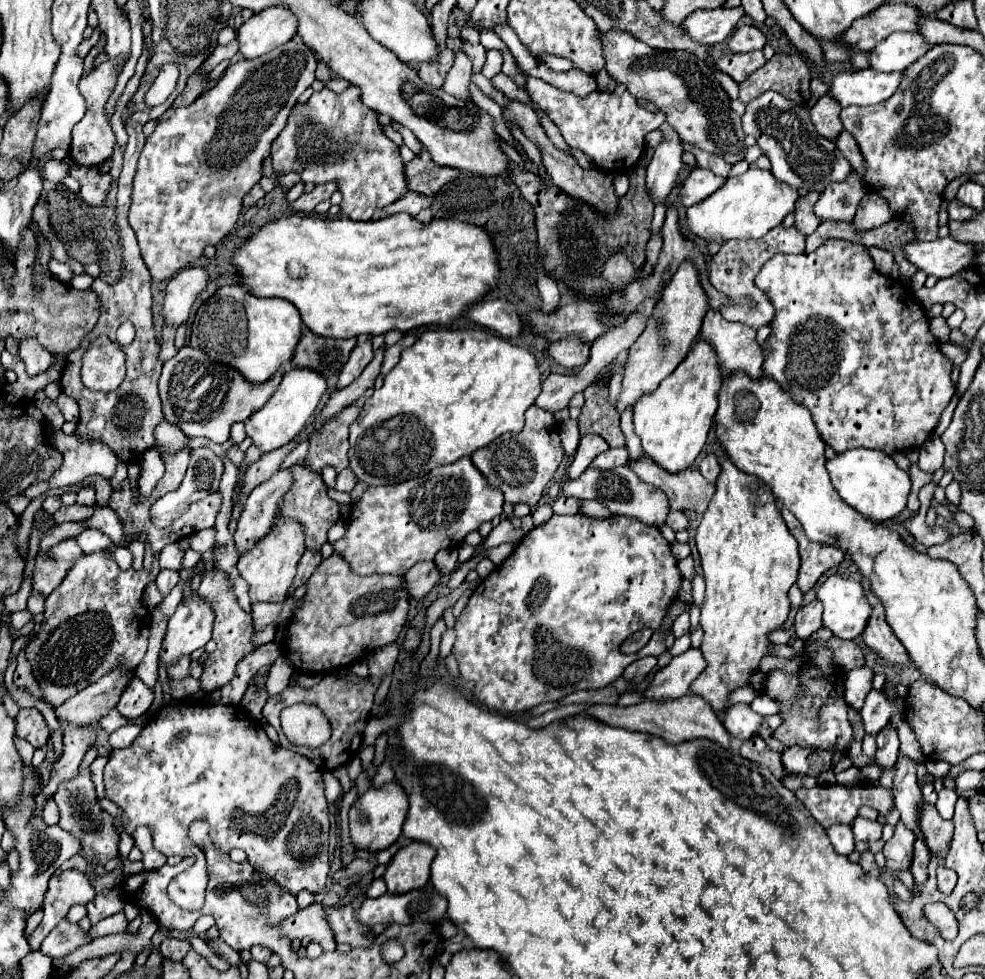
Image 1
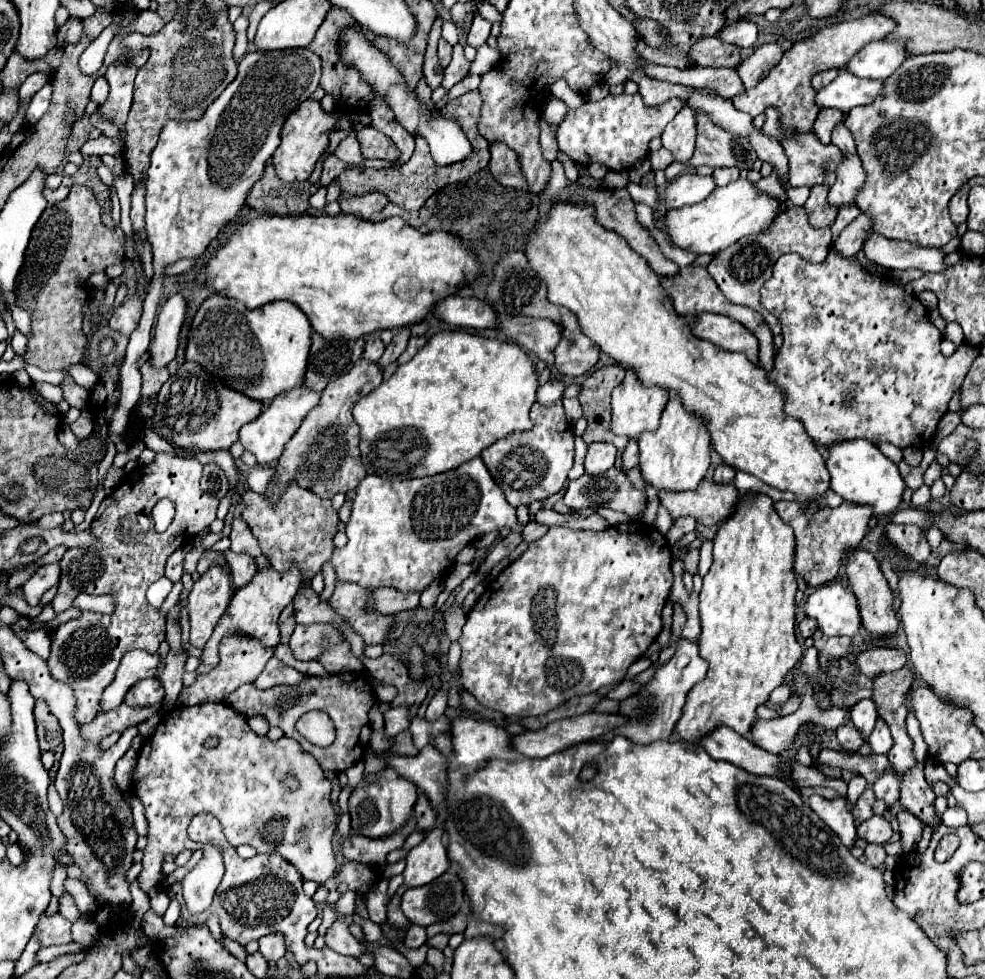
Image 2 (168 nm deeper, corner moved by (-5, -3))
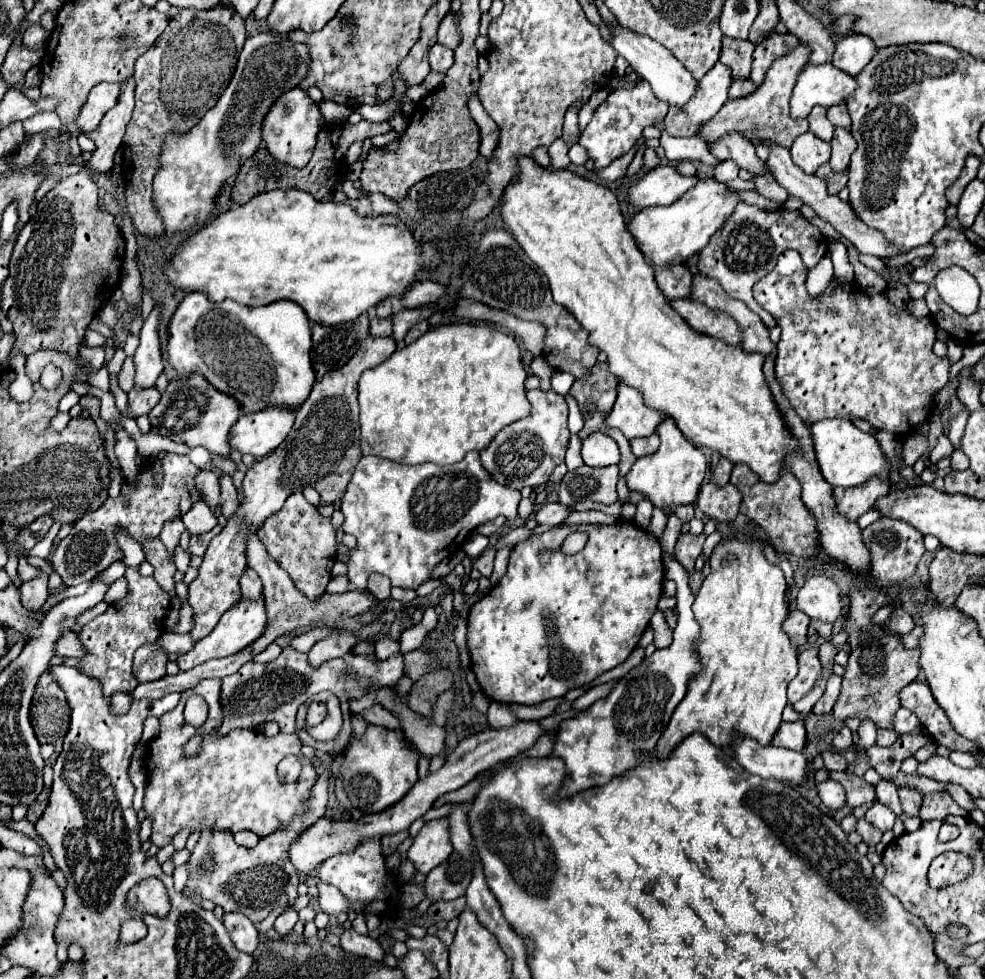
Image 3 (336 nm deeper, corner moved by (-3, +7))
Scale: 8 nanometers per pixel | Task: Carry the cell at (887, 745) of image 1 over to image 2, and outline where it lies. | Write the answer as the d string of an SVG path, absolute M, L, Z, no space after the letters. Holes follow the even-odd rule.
M887 768L885 774L881 774L881 778L877 778L877 782L873 784L873 790L879 800L883 800L887 806L891 806L899 798L899 778L897 778L895 770Z

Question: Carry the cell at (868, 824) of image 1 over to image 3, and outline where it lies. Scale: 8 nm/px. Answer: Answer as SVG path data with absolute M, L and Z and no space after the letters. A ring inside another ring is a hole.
M875 802L875 804L867 810L865 818L867 818L875 828L879 828L881 832L891 830L893 824L895 824L895 820L897 820L897 816L895 816L887 806L883 806L883 804L879 804L879 802Z

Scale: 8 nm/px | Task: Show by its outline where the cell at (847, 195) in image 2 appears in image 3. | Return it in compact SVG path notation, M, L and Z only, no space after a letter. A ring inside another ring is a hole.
M835 128L835 136L831 140L831 148L833 148L833 152L831 152L831 168L835 172L841 172L841 170L845 170L849 166L849 158L855 152L857 142L851 136L849 130Z

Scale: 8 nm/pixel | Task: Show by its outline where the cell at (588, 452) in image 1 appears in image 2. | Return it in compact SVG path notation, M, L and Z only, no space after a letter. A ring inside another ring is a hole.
M591 444L585 456L585 472L601 474L615 464L615 446L613 444Z

